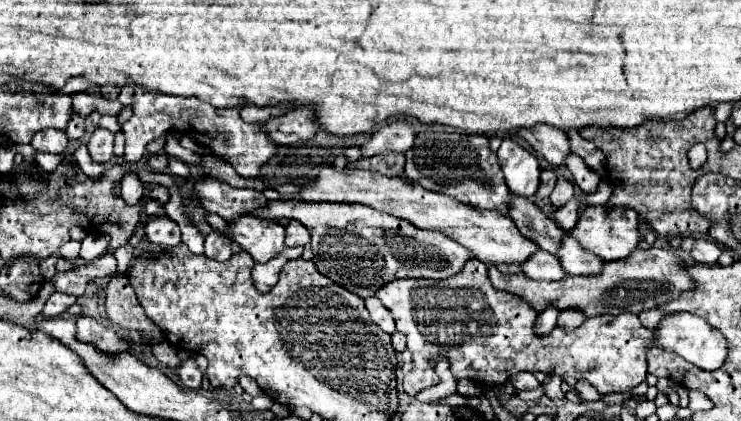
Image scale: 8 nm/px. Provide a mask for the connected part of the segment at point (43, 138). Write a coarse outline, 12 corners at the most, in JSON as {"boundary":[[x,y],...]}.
{"boundary":[[38,131],[30,143],[36,151],[64,153],[64,131]]}

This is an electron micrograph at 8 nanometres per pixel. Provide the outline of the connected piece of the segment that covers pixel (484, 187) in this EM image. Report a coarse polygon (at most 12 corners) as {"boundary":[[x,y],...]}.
{"boundary":[[448,133],[406,151],[408,179],[506,215],[488,137]]}

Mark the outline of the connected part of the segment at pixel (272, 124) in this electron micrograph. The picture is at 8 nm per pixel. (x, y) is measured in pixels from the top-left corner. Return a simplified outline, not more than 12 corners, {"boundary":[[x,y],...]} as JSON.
{"boundary":[[300,107],[270,117],[266,131],[276,145],[316,137],[314,111]]}

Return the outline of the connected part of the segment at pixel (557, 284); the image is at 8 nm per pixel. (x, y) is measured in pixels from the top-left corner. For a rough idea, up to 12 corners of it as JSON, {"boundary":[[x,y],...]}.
{"boundary":[[672,247],[634,249],[600,275],[534,281],[488,267],[494,289],[586,317],[690,291]]}

